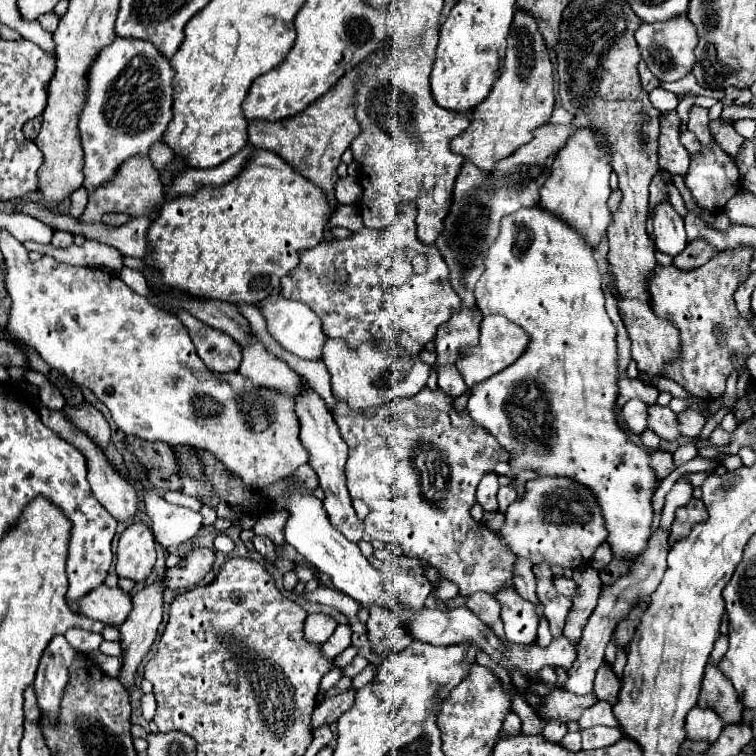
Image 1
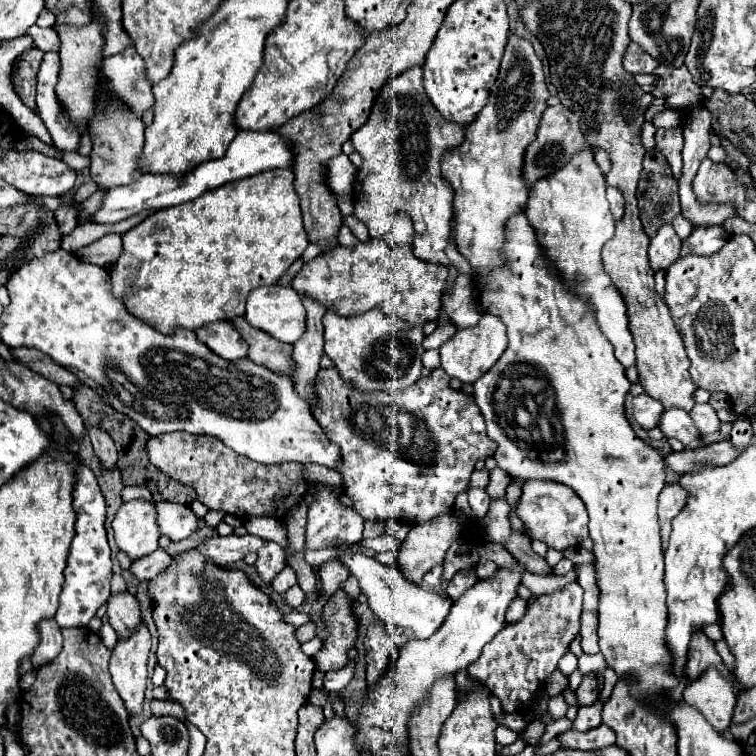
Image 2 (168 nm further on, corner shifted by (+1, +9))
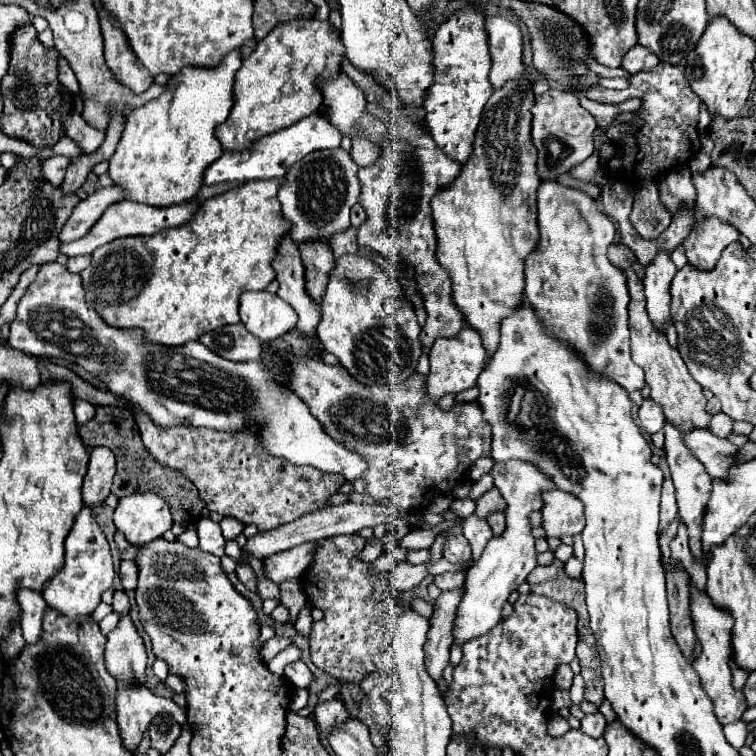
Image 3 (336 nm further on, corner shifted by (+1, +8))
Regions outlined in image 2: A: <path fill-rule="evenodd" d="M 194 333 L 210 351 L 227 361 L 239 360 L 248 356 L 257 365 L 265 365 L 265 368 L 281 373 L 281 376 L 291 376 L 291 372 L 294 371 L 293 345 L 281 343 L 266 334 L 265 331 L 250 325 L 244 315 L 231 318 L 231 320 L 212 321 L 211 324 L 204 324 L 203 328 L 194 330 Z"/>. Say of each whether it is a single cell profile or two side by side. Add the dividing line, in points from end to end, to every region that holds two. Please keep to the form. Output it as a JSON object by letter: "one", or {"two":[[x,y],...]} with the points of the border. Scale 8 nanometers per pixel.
{"A":{"two":[[231,320],[230,322],[234,328],[247,343],[247,355]]}}

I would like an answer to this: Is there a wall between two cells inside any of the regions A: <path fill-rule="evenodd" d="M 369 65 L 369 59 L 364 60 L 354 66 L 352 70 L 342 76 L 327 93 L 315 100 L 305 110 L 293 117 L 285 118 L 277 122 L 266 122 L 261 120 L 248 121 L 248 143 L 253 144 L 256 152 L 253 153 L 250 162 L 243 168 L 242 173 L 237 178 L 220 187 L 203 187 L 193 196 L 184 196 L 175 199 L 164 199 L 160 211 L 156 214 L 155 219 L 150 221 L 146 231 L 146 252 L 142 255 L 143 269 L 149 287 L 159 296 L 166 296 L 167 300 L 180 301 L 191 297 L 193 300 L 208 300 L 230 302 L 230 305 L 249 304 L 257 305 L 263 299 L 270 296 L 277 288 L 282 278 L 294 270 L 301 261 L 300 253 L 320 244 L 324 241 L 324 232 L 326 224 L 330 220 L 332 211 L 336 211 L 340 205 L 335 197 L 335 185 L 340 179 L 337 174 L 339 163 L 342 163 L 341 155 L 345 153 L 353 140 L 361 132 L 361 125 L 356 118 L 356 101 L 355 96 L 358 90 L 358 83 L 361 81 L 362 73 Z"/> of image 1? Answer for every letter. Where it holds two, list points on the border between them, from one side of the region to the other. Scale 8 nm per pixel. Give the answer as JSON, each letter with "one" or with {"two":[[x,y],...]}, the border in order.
{"A":{"two":[[256,149],[261,148],[273,151],[301,176],[316,185],[321,190],[331,211]]}}

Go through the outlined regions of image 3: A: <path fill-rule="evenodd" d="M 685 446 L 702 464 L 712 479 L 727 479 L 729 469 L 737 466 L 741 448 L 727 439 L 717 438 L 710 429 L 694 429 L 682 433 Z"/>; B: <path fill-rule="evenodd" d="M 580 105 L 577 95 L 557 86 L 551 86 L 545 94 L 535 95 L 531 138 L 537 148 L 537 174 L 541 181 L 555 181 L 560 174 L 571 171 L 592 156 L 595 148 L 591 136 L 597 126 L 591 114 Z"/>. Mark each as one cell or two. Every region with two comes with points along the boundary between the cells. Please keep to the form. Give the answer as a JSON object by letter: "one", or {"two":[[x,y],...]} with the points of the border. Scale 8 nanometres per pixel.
{"A":"one","B":"one"}

